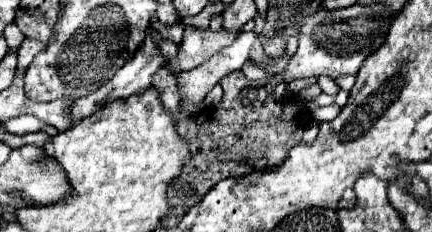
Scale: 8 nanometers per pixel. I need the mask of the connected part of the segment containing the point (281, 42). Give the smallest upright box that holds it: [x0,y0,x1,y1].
[263,38,287,58]

